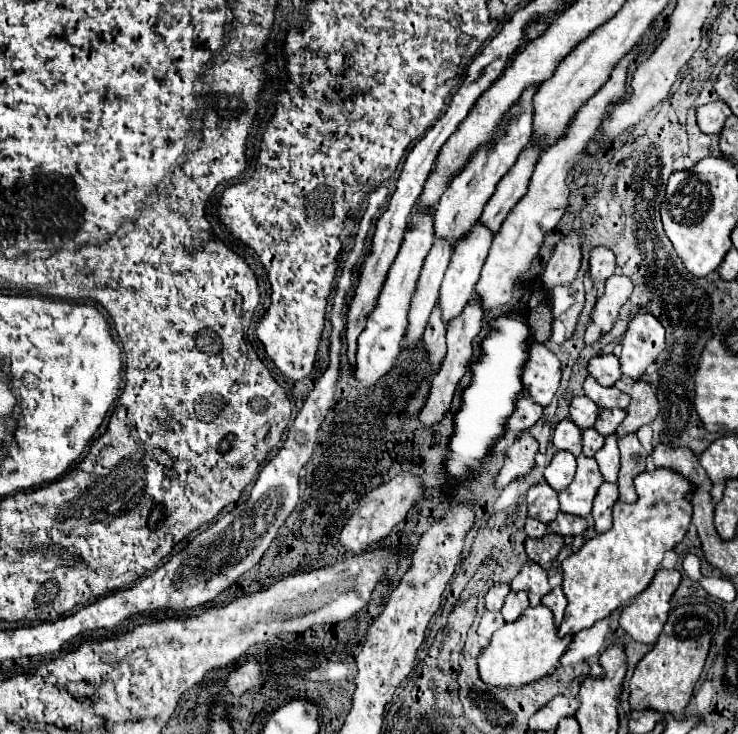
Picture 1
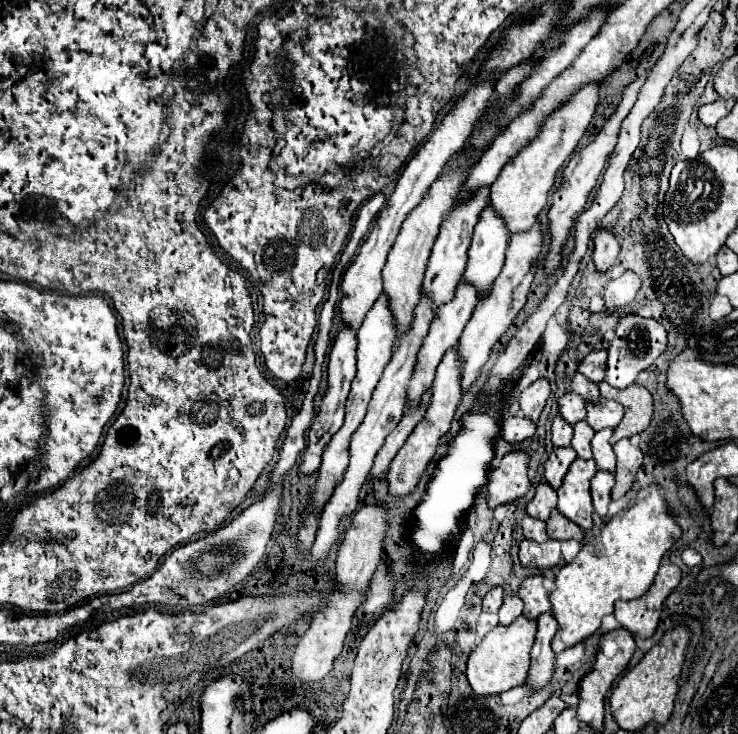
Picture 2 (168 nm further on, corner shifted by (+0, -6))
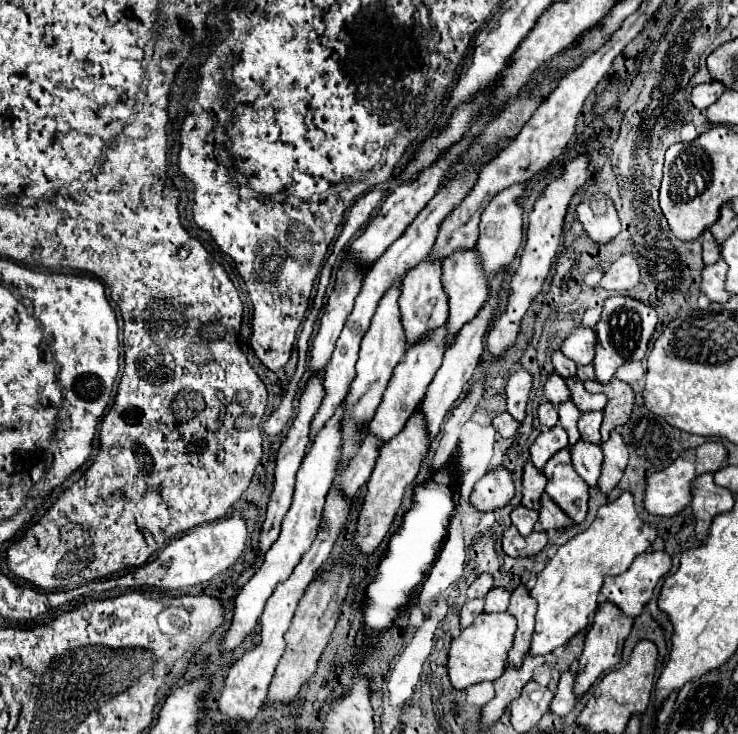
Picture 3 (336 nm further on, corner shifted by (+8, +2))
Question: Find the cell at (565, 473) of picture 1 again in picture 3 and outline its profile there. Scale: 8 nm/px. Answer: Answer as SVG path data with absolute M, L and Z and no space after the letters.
M554 426L552 430L546 430L542 432L534 444L530 446L530 458L532 458L532 464L542 470L544 464L550 460L550 456L554 456L554 452L562 450L568 446L568 436L564 432L562 426Z

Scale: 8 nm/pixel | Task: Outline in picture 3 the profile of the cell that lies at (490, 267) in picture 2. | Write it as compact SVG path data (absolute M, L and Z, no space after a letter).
M468 248L466 252L454 252L454 256L448 256L442 264L442 286L448 294L448 302L450 302L450 316L448 316L448 340L446 346L450 346L454 342L456 332L468 322L472 320L478 310L484 306L484 302L488 300L488 280L486 280L486 272L482 272L482 264L478 264L478 250L476 248Z

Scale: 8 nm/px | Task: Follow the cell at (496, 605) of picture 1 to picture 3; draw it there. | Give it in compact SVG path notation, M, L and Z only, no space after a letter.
M480 574L468 588L468 598L484 598L492 588L494 578L490 574Z

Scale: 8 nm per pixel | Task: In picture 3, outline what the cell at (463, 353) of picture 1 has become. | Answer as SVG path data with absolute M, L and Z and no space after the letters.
M418 408L414 410L414 416L410 416L410 424L406 424L406 432L400 432L386 444L386 448L380 450L380 458L376 460L376 468L368 482L368 494L364 496L364 504L358 518L358 530L354 534L354 544L362 552L372 552L378 548L378 544L384 540L384 536L390 530L390 524L394 520L394 514L400 508L402 494L408 484L416 478L422 460L428 456L430 440L426 440L426 422L422 420L422 412Z

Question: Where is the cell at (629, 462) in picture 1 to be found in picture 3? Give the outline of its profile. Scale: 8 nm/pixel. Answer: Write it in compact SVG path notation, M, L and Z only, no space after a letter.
M614 430L610 432L610 440L602 442L602 452L604 452L604 464L602 464L602 474L598 478L598 488L600 492L608 494L622 478L628 460L628 448L622 436Z

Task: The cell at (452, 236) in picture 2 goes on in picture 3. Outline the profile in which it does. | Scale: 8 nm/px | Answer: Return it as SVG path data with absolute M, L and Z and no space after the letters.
M428 256L422 264L416 264L402 280L400 312L402 312L402 324L406 330L408 346L412 346L428 330L434 330L446 322L448 304L446 304L446 292L442 292L442 280L440 280L442 262L444 260L434 260Z

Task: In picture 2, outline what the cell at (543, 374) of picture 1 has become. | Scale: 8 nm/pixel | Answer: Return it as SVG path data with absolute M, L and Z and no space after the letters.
M544 378L536 380L520 396L520 410L522 410L522 414L528 420L536 422L538 416L540 416L540 412L542 412L542 408L544 408L544 404L546 404L548 396L550 396L550 384L548 384L548 380L544 380Z

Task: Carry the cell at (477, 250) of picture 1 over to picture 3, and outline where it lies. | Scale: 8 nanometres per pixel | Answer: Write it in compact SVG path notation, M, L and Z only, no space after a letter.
M446 324L442 328L438 328L438 332L434 332L434 336L422 336L422 340L418 340L418 344L412 344L406 350L406 356L396 364L392 378L388 382L388 388L382 396L382 402L370 422L370 434L378 436L382 442L386 442L404 428L404 424L410 418L410 414L414 412L414 408L424 400L426 388L442 364L442 356L446 350L446 348L442 348L442 340L446 340Z

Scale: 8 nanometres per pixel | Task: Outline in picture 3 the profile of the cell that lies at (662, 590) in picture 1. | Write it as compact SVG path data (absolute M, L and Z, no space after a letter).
M644 552L632 562L630 572L604 580L600 598L616 604L622 614L638 618L652 598L654 586L670 572L670 568L672 560L666 552Z

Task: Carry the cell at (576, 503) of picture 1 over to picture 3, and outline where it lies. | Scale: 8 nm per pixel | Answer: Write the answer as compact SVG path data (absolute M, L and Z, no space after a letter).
M564 448L556 452L548 464L544 466L544 472L548 470L548 484L546 492L548 496L574 520L582 522L586 518L586 502L588 502L588 486L586 482L576 474L570 450Z

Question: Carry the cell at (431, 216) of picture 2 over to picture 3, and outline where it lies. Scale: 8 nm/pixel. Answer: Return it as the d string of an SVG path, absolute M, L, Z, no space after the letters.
M394 284L386 290L386 296L382 296L376 314L372 318L370 330L366 332L366 336L362 338L362 346L360 346L360 358L356 364L356 378L350 384L350 392L348 392L348 400L346 400L346 420L344 420L344 446L342 446L342 458L340 462L350 460L350 456L356 454L358 450L358 442L356 442L356 424L370 420L382 400L382 394L386 390L386 384L392 376L394 366L402 360L404 352L406 352L406 332L402 328L402 316L400 316L400 306L398 306L398 296L400 296L400 284Z

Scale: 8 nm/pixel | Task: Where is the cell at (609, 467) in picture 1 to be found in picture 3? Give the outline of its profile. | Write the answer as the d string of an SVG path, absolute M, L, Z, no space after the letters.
M586 412L580 416L578 430L582 434L582 440L592 442L592 444L602 444L600 442L600 424L602 424L602 412Z

